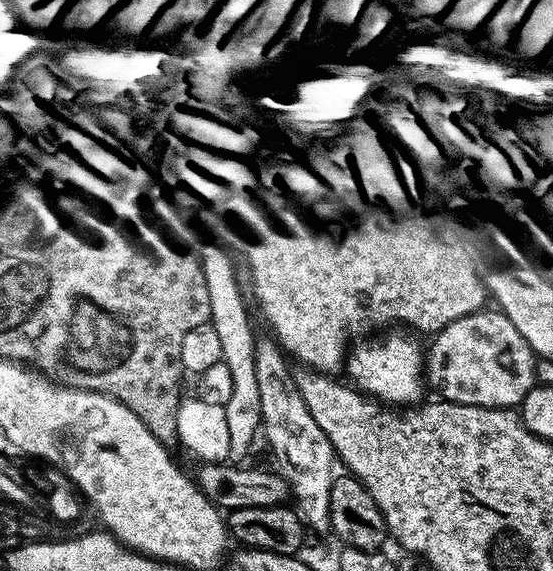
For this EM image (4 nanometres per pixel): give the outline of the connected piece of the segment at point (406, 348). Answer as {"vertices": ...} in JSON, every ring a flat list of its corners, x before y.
{"vertices":[[395,330,386,331,386,336,381,336,378,340,362,339,357,342,362,344,354,343,348,349,348,379,352,387,378,402,384,402,389,406,413,406,422,399,421,391,426,391,427,388,424,377,426,353,423,351,423,344,421,348,420,342,417,341,420,339,416,335,405,330,391,331]]}

